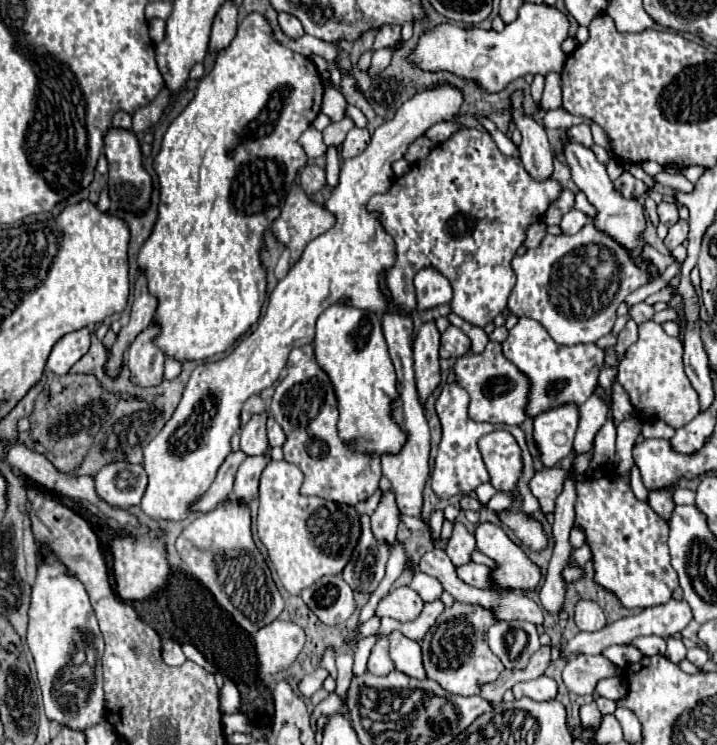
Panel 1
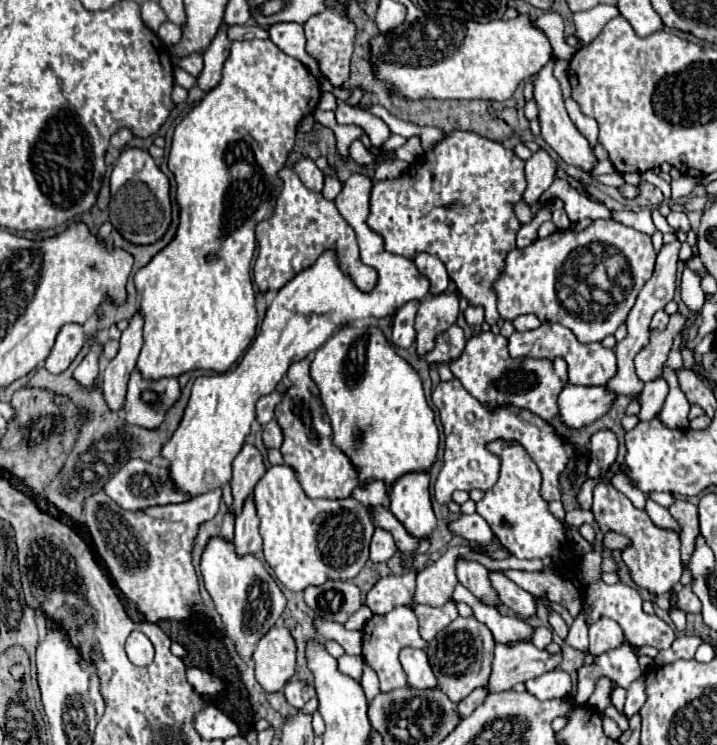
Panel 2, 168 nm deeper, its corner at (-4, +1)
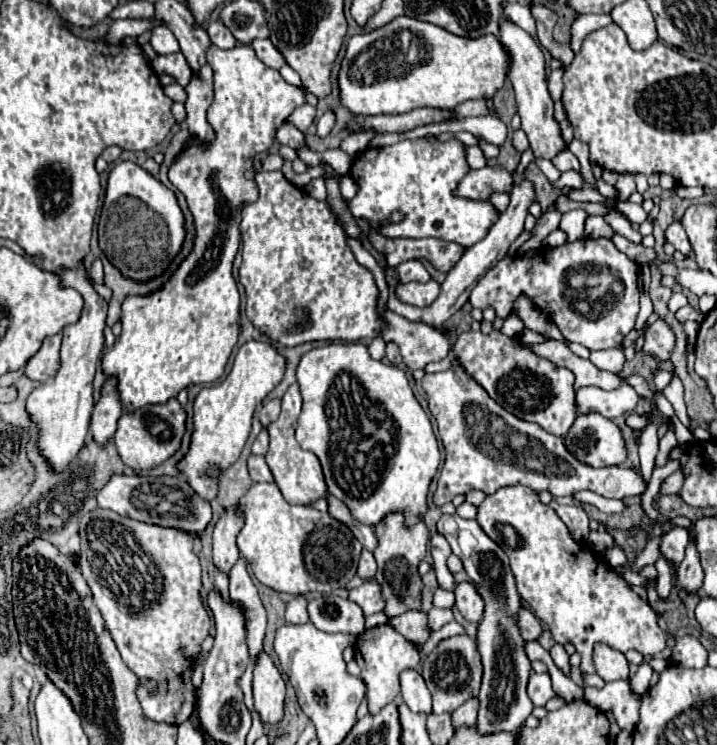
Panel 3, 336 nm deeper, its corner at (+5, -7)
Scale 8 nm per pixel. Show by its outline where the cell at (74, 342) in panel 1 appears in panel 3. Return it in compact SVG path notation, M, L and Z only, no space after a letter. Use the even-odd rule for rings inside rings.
M52 335L46 337L40 351L28 361L24 373L40 383L50 381L50 377L54 377L54 373L58 373L58 349L62 343L62 335Z

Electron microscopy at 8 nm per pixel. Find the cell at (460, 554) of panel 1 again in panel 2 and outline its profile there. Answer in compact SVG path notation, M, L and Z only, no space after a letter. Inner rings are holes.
M459 561L459 569L457 569L457 579L461 585L465 585L481 603L489 605L489 607L499 607L501 601L497 597L497 591L491 585L489 579L489 571L475 563L475 561Z

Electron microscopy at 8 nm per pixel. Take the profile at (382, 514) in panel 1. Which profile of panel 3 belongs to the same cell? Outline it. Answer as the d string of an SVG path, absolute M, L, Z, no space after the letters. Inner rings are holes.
M364 549L362 555L360 555L358 575L360 575L360 577L372 577L372 575L376 575L376 569L378 569L378 565L376 565L376 561L374 561L374 555L372 555L368 549Z

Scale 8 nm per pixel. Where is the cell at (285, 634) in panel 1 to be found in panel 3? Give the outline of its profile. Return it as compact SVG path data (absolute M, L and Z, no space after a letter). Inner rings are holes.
M266 651L258 655L252 689L254 689L254 707L260 713L262 723L270 723L270 725L280 723L284 715L286 687L280 671L276 669L276 665L272 663Z

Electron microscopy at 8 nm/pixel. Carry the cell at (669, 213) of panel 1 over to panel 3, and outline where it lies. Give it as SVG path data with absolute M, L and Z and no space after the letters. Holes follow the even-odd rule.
M680 223L668 225L668 229L664 231L664 235L666 235L666 241L676 247L676 251L680 251L680 253L684 253L684 255L692 251L692 247L690 247L690 243L688 243L688 237L686 237L686 231L682 229Z

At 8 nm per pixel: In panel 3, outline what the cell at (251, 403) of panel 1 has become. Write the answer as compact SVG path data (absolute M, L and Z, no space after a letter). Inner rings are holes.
M270 399L262 405L262 411L260 411L260 423L266 427L268 423L272 423L280 413L280 399Z

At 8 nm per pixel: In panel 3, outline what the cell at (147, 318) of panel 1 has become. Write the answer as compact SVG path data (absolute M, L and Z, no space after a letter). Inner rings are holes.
M104 381L100 389L100 399L94 405L92 421L90 421L90 435L94 441L104 445L116 431L116 421L122 415L122 403L118 401L118 393L114 393L114 385Z

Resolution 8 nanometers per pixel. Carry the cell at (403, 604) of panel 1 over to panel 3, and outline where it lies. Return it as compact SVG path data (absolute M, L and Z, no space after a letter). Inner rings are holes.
M364 583L356 589L352 589L348 599L358 603L366 617L380 613L386 607L386 601L382 601L382 587L378 583Z

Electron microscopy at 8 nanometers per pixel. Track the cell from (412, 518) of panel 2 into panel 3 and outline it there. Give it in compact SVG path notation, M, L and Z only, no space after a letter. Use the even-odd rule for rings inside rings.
M390 513L386 521L380 521L376 525L378 535L378 547L374 551L374 557L378 561L376 581L382 585L382 595L386 599L384 613L388 617L396 617L408 609L420 609L422 605L422 581L418 577L418 563L426 555L426 547L430 541L430 533L424 521L418 521L418 525L406 525L406 517L402 513Z

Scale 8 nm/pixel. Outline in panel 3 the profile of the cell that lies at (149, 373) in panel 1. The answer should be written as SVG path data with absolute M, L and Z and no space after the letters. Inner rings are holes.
M176 399L166 401L166 405L144 405L134 413L124 413L118 419L118 429L114 433L114 443L118 447L122 461L130 465L134 471L160 465L178 449L184 433L184 421L186 413Z

